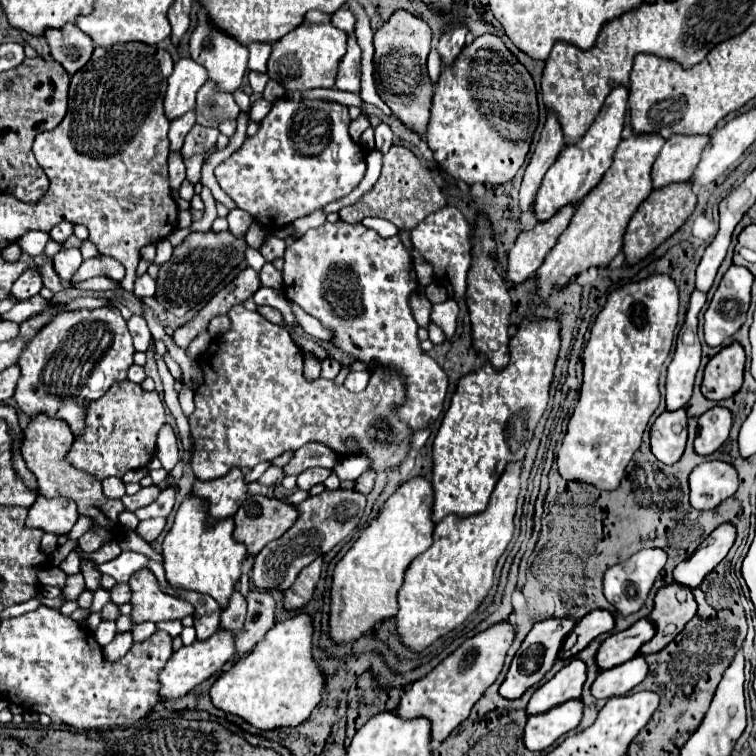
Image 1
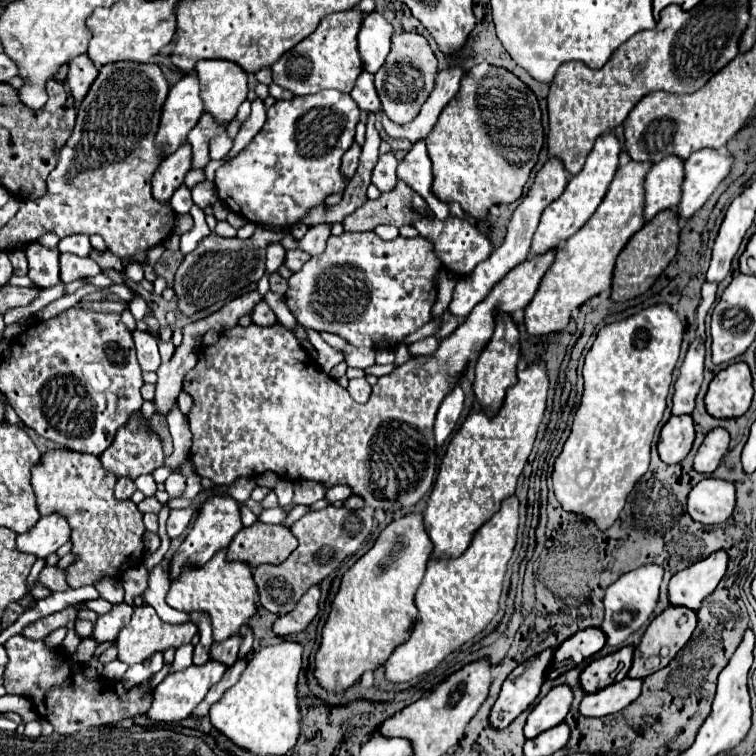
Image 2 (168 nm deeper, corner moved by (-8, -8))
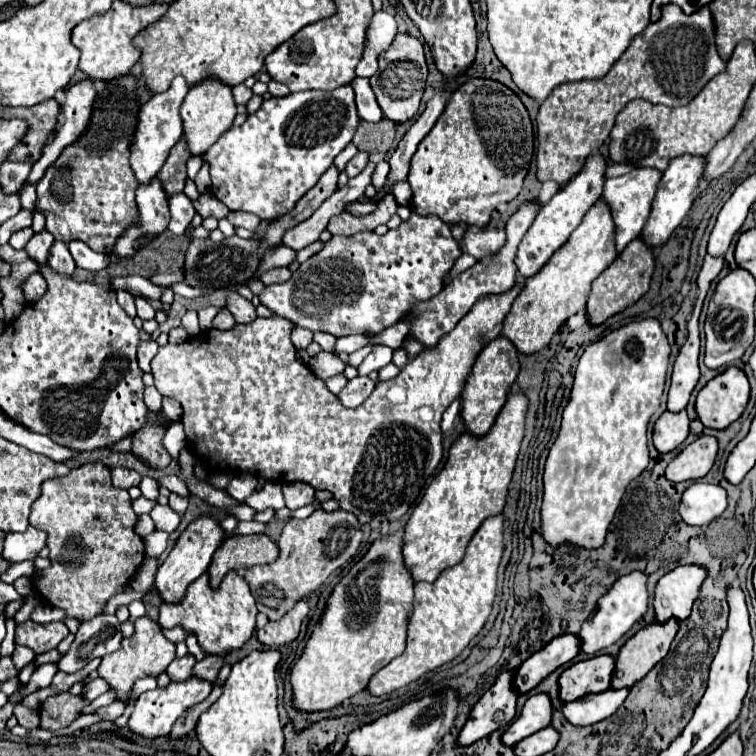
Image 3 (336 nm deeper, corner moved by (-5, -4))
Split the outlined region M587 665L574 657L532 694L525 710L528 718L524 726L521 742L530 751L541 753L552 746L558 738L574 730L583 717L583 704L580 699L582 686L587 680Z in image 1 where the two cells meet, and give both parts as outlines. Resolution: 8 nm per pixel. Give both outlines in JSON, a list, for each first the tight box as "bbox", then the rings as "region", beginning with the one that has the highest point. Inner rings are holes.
[{"bbox":[525,657,587,716],"region":[[[574,657],[532,694],[525,710],[528,716],[545,714],[555,706],[581,697],[587,680],[587,665]]]},{"bbox":[521,698,583,753],"region":[[[580,698],[555,706],[545,714],[528,716],[521,742],[529,751],[541,753],[558,738],[574,730],[582,717],[583,704]]]}]

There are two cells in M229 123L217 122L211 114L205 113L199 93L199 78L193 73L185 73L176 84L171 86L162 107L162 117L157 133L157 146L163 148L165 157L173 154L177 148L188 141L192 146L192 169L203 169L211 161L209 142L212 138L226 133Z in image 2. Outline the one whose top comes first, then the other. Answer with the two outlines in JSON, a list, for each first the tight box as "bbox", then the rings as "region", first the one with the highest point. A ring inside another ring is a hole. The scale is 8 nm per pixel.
[{"bbox":[157,73,203,157],"region":[[[185,73],[171,86],[162,107],[162,117],[157,133],[157,146],[163,148],[165,157],[173,154],[187,141],[188,133],[198,124],[203,109],[199,93],[199,78],[193,73]]]},{"bbox":[187,113,229,169],"region":[[[202,113],[196,127],[188,133],[187,141],[192,146],[192,169],[203,169],[211,161],[209,142],[226,133],[229,123],[217,122],[211,114]]]}]

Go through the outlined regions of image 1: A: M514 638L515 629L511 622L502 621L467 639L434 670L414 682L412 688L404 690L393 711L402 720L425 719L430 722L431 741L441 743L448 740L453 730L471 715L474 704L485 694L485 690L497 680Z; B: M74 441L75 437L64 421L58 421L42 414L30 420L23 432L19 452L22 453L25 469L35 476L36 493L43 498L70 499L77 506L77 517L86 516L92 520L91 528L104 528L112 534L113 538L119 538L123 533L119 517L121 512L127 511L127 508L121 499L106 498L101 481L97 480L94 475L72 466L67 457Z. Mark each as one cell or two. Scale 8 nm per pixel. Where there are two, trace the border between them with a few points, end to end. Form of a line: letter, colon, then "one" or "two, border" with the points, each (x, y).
A: one
B: one

